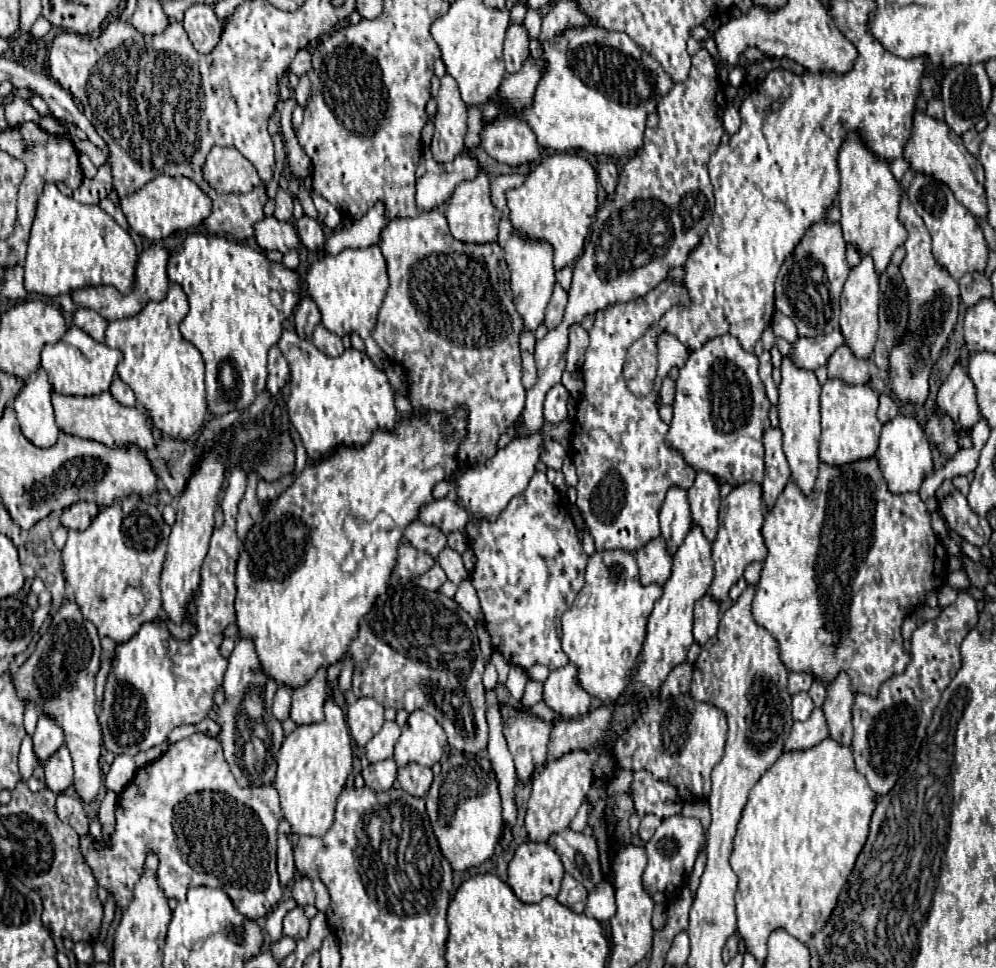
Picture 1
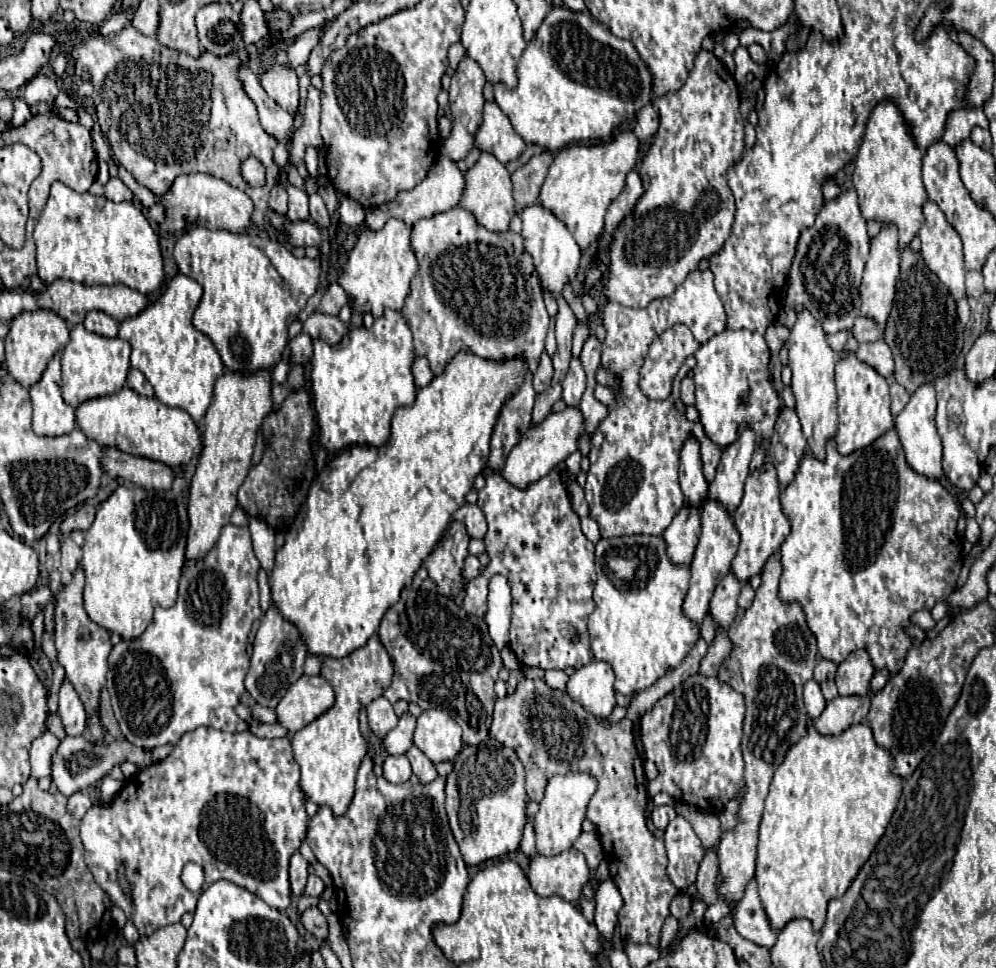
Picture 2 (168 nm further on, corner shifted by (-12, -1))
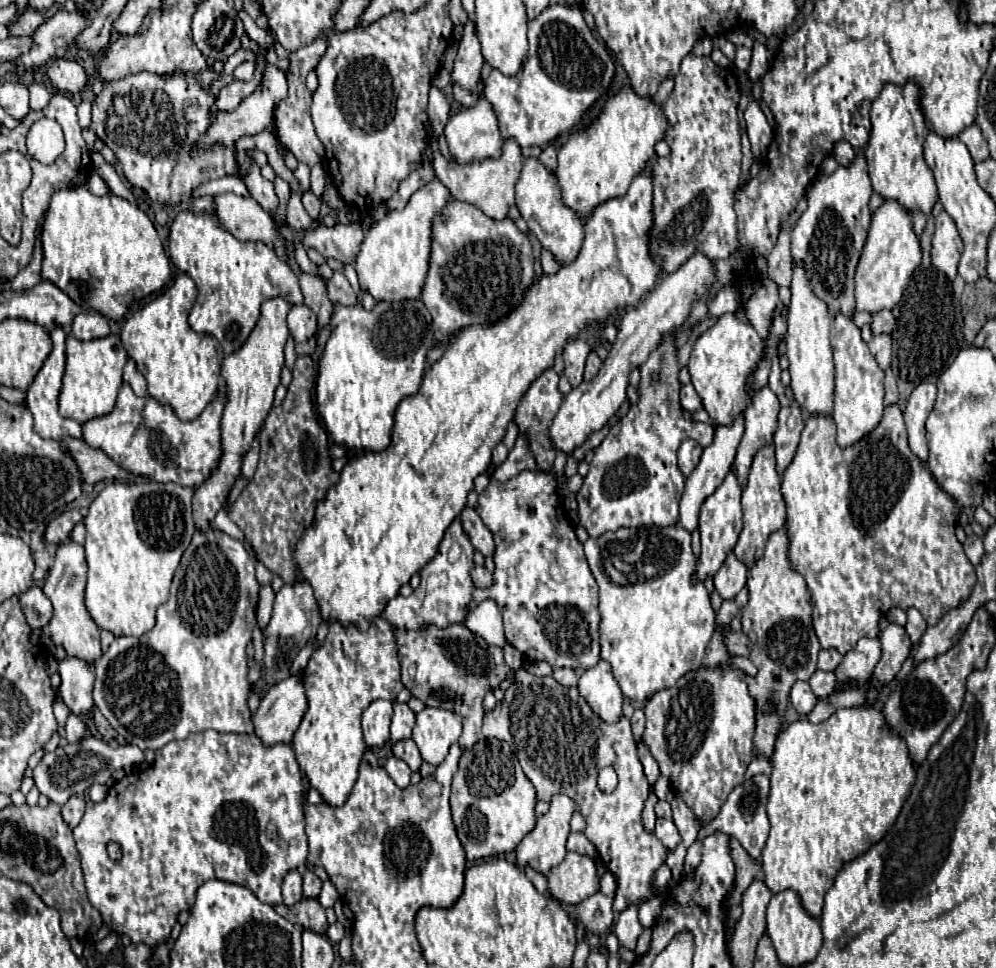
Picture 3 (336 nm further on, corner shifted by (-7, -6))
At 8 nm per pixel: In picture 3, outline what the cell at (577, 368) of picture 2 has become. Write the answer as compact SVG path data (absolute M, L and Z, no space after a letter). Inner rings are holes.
M570 340L566 346L564 346L564 376L568 378L570 386L578 386L582 382L582 372L584 372L584 362L586 362L586 356L588 356L590 348L586 342L582 340Z

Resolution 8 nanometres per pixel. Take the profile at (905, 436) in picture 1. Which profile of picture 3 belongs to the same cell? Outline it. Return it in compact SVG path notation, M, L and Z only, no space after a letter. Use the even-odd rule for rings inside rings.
M922 382L920 386L916 386L912 390L906 410L904 410L908 444L920 462L926 462L926 458L928 458L924 424L926 424L926 418L928 418L932 406L934 406L934 400L936 400L936 386L932 382Z

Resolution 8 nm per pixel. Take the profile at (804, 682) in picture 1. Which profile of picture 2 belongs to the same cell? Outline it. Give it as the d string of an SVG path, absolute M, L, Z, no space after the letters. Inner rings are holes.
M819 659L815 665L815 681L821 683L825 679L833 679L835 677L835 663L829 659Z

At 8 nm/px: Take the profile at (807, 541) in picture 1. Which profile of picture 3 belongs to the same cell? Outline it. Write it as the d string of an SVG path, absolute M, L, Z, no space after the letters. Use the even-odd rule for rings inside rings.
M886 406L884 410L884 418L878 424L878 428L874 428L866 438L862 438L860 442L852 444L850 448L840 448L836 444L836 426L832 418L822 418L822 416L810 416L804 432L802 432L802 440L798 444L798 452L794 456L794 460L790 462L790 466L786 468L784 476L782 476L782 496L786 502L786 510L788 510L788 518L786 518L786 530L788 530L788 560L792 570L800 572L806 580L808 592L812 596L812 624L814 624L814 632L820 640L820 646L824 650L834 648L840 654L846 654L850 648L856 646L856 642L864 636L868 638L878 638L880 634L880 620L888 614L890 608L900 606L902 610L908 608L918 608L920 614L924 616L924 620L928 622L928 626L934 626L950 608L956 608L962 600L968 598L974 582L976 582L976 574L974 574L974 566L968 562L962 544L956 540L954 536L954 526L956 526L956 502L942 490L942 486L938 486L938 482L934 480L934 476L930 474L930 468L920 462L908 446L906 440L906 426L902 420L902 412L900 408L894 406Z

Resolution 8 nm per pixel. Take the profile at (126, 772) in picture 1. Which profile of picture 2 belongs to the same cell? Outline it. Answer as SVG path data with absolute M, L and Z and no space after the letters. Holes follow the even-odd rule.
M109 775L107 777L103 777L103 781L101 781L101 801L103 803L109 803L109 801L113 801L113 797L117 795L117 791L121 789L121 781L115 781L115 779L111 779Z

